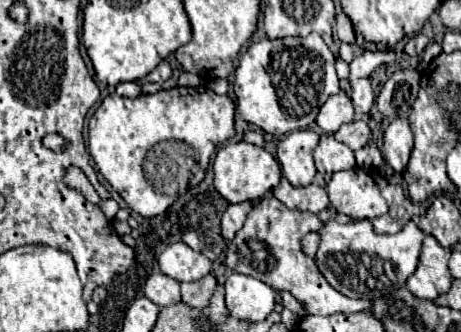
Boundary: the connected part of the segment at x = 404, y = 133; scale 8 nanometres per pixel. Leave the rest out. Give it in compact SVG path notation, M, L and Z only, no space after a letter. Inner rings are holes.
M396 117L382 137L382 153L394 171L404 171L412 153L412 125L406 117Z

